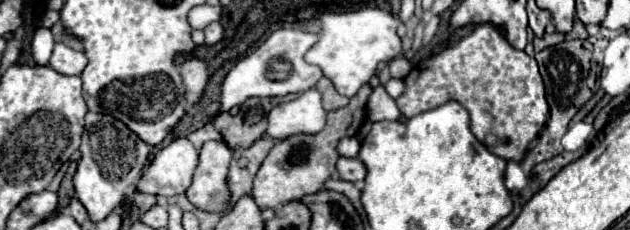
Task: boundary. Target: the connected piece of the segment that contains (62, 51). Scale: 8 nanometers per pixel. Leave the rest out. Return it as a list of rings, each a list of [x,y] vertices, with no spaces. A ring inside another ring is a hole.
[[[56,43],[52,57],[50,57],[50,65],[58,71],[58,73],[68,73],[68,75],[80,75],[84,65],[88,63],[88,59],[84,57],[82,51],[74,51],[64,43]]]

